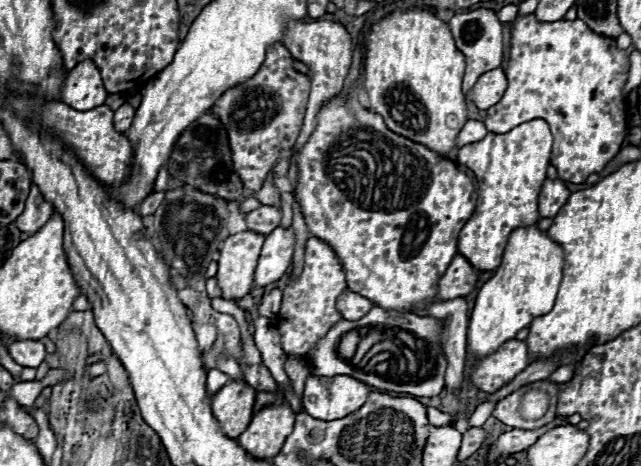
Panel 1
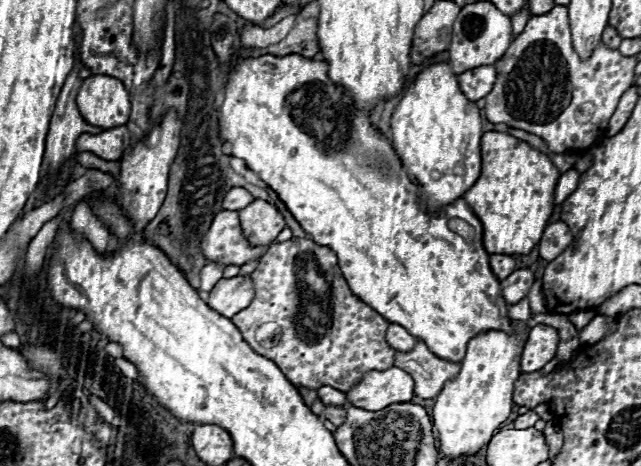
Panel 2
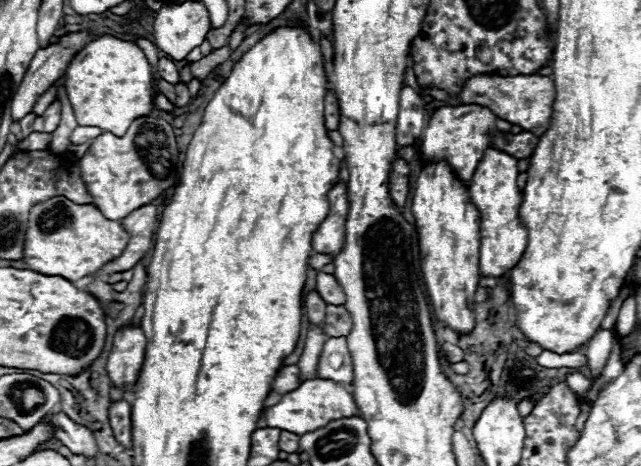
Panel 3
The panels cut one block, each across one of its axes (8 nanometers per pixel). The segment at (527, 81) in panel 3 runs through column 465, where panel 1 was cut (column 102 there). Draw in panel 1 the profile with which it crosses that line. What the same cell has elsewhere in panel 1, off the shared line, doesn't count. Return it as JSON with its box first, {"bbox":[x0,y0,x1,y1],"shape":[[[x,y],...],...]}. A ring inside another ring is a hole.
{"bbox":[62,60,108,110],"shape":[[[84,60],[68,72],[62,90],[64,104],[72,106],[74,110],[92,110],[96,106],[102,106],[106,96],[108,94],[102,86],[100,72],[92,60]]]}

